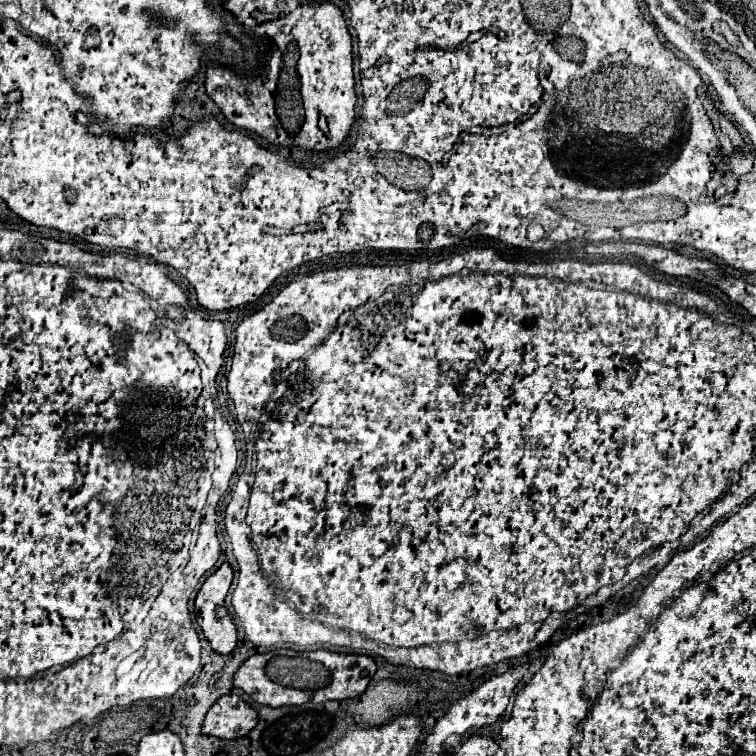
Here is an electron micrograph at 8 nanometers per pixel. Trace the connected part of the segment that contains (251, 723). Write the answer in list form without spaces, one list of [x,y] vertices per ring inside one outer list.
[[[220,696],[216,704],[206,712],[202,734],[218,738],[240,738],[246,736],[258,722],[256,710],[246,704],[240,696]]]

